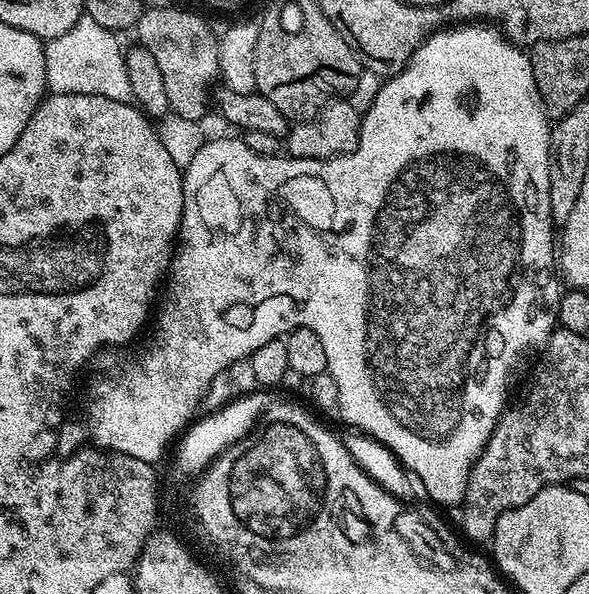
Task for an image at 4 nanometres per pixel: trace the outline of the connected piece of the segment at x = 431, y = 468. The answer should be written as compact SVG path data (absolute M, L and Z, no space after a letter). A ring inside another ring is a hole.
M453 25L448 29L439 30L434 35L429 36L425 44L409 58L409 64L405 66L405 70L386 78L382 82L375 101L369 106L368 114L370 116L373 115L373 124L370 127L369 124L362 126L359 145L349 155L340 155L334 159L295 159L292 157L281 159L282 156L280 154L260 155L251 149L247 149L244 138L241 137L237 137L237 139L210 138L201 146L199 153L195 153L191 165L184 168L183 171L183 178L185 180L185 212L181 218L179 246L173 252L167 272L167 282L163 287L165 300L162 301L161 308L159 308L159 303L155 311L157 343L147 344L142 351L137 351L134 355L128 355L125 352L128 350L125 349L105 349L96 356L95 364L97 363L97 367L101 372L98 373L97 380L89 387L89 396L85 399L85 419L79 420L78 423L62 422L60 424L57 433L57 450L60 454L66 456L73 454L74 451L80 451L86 446L85 439L90 439L93 442L90 444L94 448L118 451L124 455L139 457L139 461L147 461L154 465L160 464L159 461L164 457L165 450L169 447L169 442L173 438L176 440L194 422L201 406L201 399L207 393L211 381L215 381L215 377L219 377L219 373L223 373L228 367L235 365L235 361L248 359L250 355L255 353L255 349L259 349L259 345L263 345L272 339L280 339L300 327L306 327L315 333L319 333L319 341L323 341L323 350L327 352L327 365L329 366L327 373L331 377L335 377L335 385L339 385L337 411L339 415L342 415L350 423L351 426L349 427L373 439L377 439L383 446L393 451L398 462L405 470L415 476L416 482L421 487L422 485L425 486L426 493L435 502L442 503L445 507L454 506L453 508L456 508L464 500L465 490L469 484L469 471L472 469L474 461L481 456L481 450L487 445L495 425L501 419L502 411L507 406L505 398L509 395L509 378L513 375L513 366L516 365L517 358L528 347L540 348L544 345L553 336L554 330L558 326L557 310L561 304L563 283L559 278L558 268L555 266L555 224L551 217L551 193L549 192L549 133L551 130L551 120L545 114L545 106L541 103L541 94L535 85L535 73L531 69L531 61L528 54L518 44L509 42L504 34L493 25ZM373 215L377 215L377 299L365 299L365 247L369 247L369 227L373 227Z

